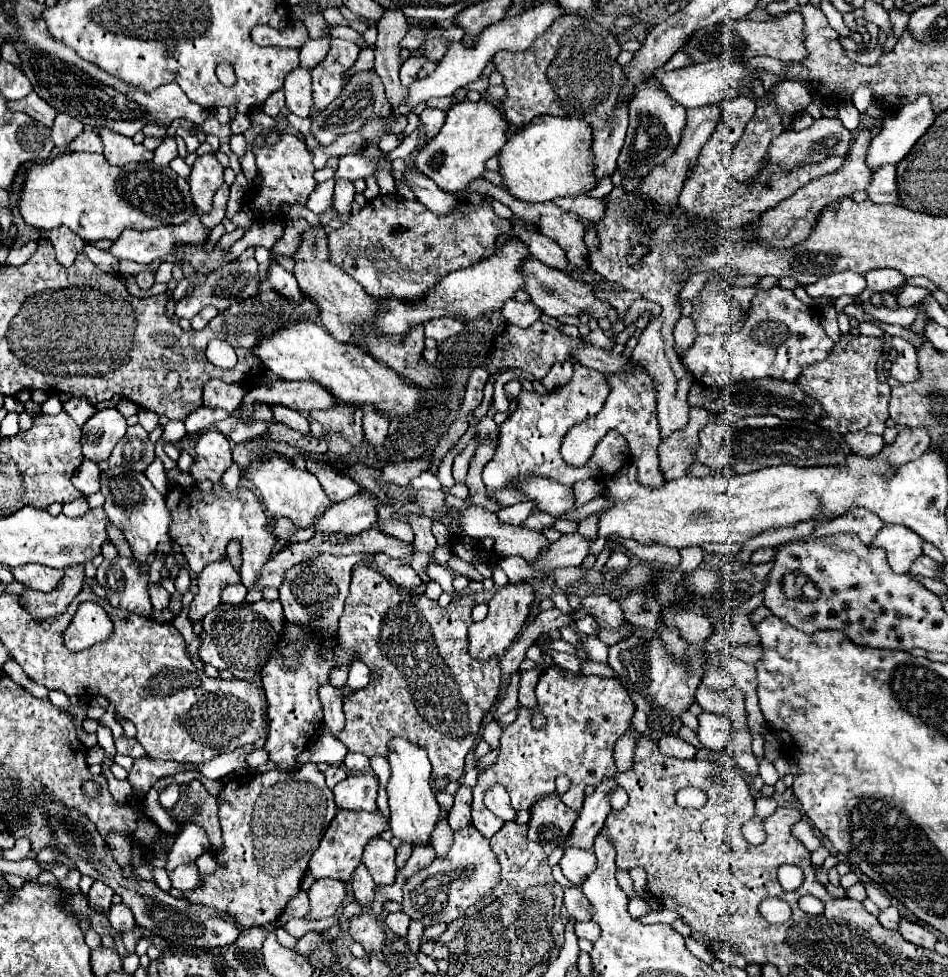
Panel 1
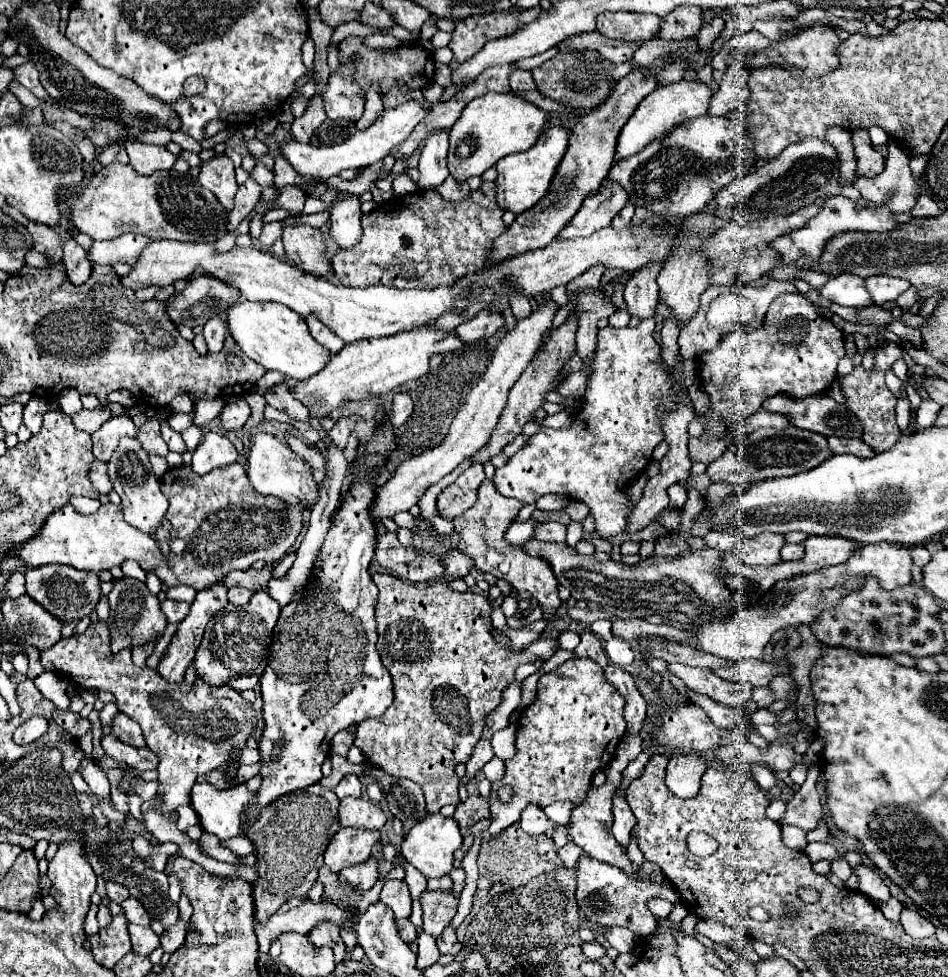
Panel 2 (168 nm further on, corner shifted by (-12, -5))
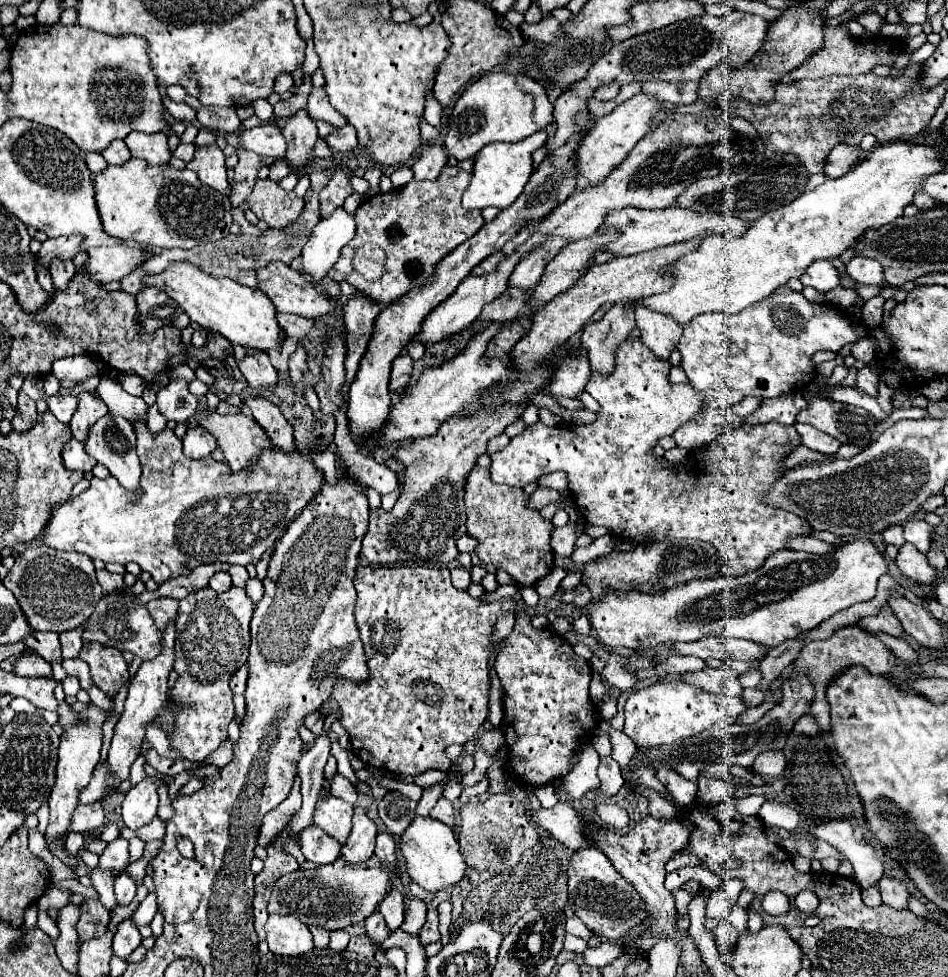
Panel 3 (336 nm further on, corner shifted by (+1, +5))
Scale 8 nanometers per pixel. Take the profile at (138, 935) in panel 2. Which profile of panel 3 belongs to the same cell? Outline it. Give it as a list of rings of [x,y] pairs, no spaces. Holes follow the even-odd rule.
[[[148,893],[148,897],[138,905],[138,909],[130,915],[130,919],[134,921],[136,927],[142,927],[142,925],[150,925],[154,913],[156,913],[156,893]]]

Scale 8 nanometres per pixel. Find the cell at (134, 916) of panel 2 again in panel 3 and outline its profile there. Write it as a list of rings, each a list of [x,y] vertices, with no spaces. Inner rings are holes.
[[[122,873],[118,879],[116,879],[116,883],[114,883],[114,889],[116,889],[116,901],[118,901],[118,905],[130,905],[130,901],[134,899],[134,895],[136,895],[136,885],[134,885],[134,881],[126,875],[126,873]]]

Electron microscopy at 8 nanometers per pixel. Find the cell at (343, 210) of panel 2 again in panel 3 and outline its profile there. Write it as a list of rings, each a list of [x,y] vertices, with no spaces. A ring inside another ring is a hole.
[[[338,207],[330,217],[322,219],[314,227],[314,233],[302,249],[302,271],[312,281],[320,281],[328,273],[328,269],[338,261],[340,249],[348,245],[354,235],[354,219],[344,211],[344,207]]]

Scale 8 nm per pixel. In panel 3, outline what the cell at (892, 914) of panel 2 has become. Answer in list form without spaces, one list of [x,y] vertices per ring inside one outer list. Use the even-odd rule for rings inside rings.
[[[870,885],[870,889],[862,889],[862,899],[868,907],[878,907],[882,901],[880,901],[880,889],[878,885]]]

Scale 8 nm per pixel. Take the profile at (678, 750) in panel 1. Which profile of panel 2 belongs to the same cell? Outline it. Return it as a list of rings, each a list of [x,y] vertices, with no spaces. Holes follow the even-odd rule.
[[[673,755],[667,765],[665,783],[681,799],[691,799],[699,793],[699,781],[705,769],[707,763],[699,755]]]

